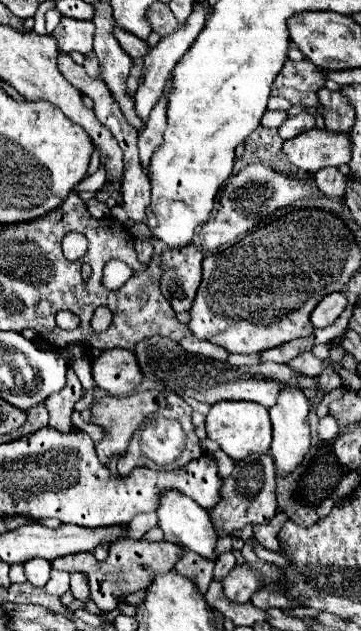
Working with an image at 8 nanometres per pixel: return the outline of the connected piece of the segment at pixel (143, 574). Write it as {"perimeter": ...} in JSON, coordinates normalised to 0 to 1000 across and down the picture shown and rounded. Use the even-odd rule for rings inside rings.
{"perimeter":[[[335,854],[302,867],[302,883],[291,889],[263,886],[258,876],[208,876],[152,886],[141,895],[147,902],[169,902],[186,908],[230,908],[247,921],[247,943],[258,943],[258,956],[280,968],[313,968],[330,956],[330,946],[346,946],[374,937],[396,937],[429,908],[457,908],[485,899],[485,889],[501,880],[501,867],[479,861],[407,861],[407,857],[368,857]]]}

